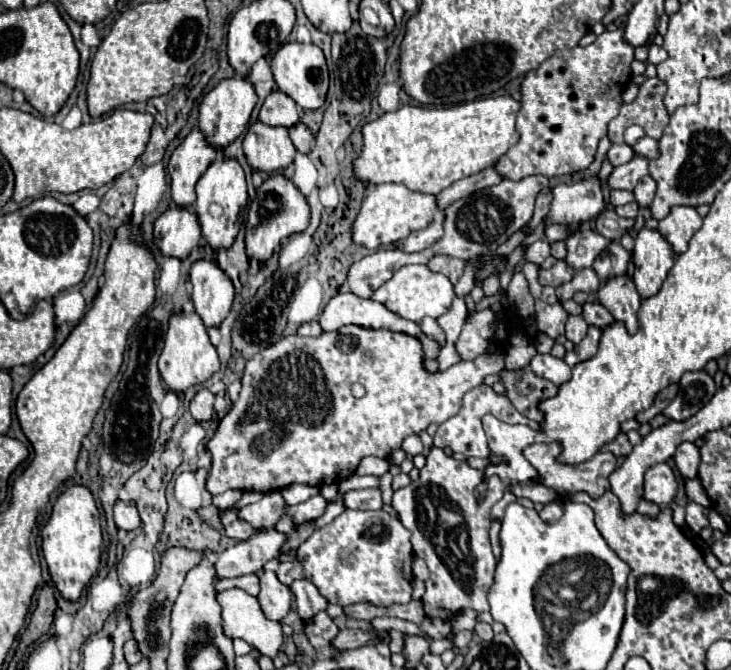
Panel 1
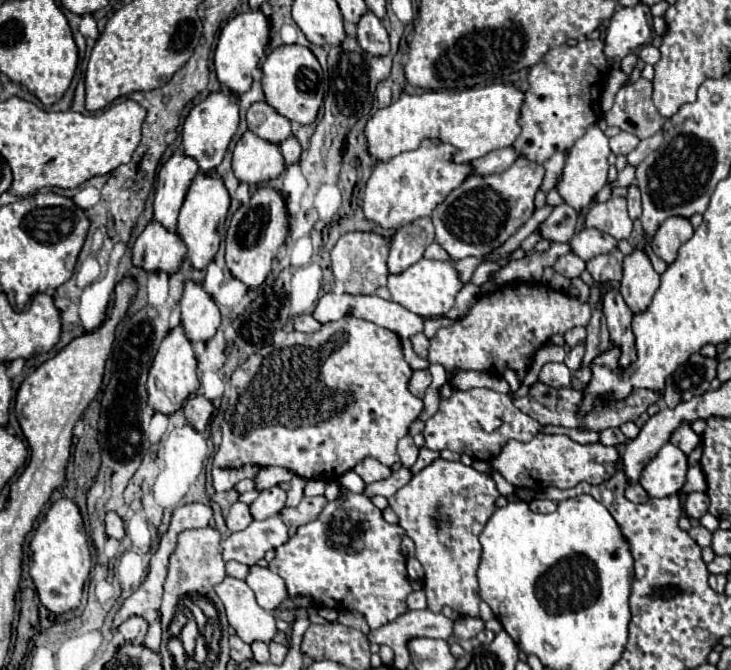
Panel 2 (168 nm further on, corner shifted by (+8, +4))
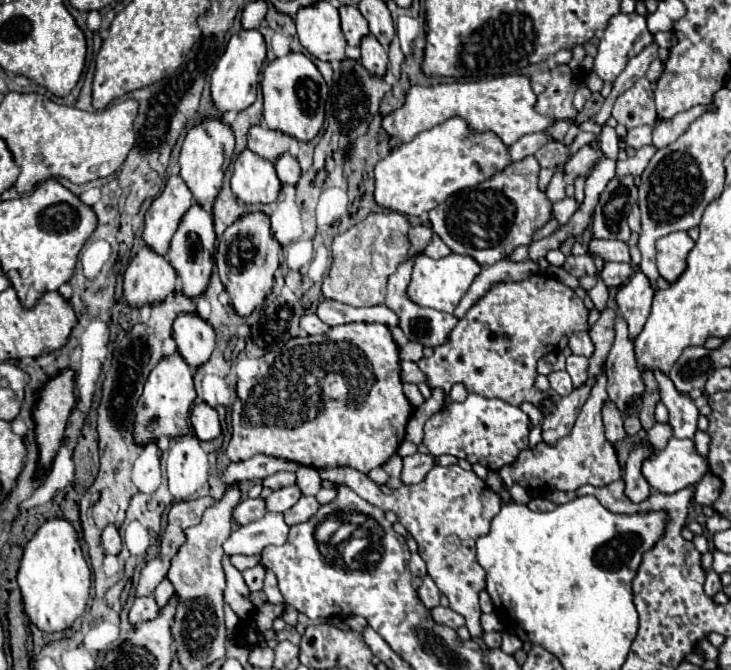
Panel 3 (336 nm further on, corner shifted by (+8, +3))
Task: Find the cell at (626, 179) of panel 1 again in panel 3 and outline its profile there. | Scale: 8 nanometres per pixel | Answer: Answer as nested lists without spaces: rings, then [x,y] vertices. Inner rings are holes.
[[[713,105],[693,107],[685,113],[677,113],[673,119],[661,121],[661,125],[657,125],[653,131],[655,147],[667,147],[669,143],[673,143],[681,133],[685,133],[689,129],[689,123],[693,123],[693,119],[701,117],[705,111],[713,111]]]

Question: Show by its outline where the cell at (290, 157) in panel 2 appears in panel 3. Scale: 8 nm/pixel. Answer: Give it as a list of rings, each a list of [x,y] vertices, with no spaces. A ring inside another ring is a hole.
[[[285,153],[283,157],[279,157],[275,161],[275,171],[277,171],[277,177],[283,185],[297,185],[299,181],[299,175],[301,175],[301,169],[299,169],[299,163],[295,157],[291,157],[289,153]]]

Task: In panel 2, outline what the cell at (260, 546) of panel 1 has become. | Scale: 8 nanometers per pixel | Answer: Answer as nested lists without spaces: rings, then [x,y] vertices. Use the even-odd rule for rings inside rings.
[[[271,516],[261,522],[253,520],[245,530],[233,532],[221,542],[223,560],[237,560],[241,564],[253,566],[265,556],[267,550],[279,548],[287,540],[287,528],[279,516]]]

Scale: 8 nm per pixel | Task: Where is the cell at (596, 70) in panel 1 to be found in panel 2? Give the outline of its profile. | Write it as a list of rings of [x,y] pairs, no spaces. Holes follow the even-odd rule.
[[[583,40],[575,46],[561,44],[529,68],[529,90],[525,92],[519,118],[521,134],[513,142],[519,156],[545,164],[555,152],[569,152],[569,146],[573,146],[573,142],[599,120],[603,114],[599,98],[611,74],[611,66],[603,50],[603,40]]]

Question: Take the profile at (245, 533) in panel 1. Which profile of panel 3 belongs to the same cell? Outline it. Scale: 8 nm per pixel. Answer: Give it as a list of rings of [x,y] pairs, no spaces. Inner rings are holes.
[[[259,497],[259,499],[245,499],[241,501],[235,511],[233,511],[233,517],[237,519],[239,525],[247,525],[255,519],[261,519],[265,515],[265,501]]]

